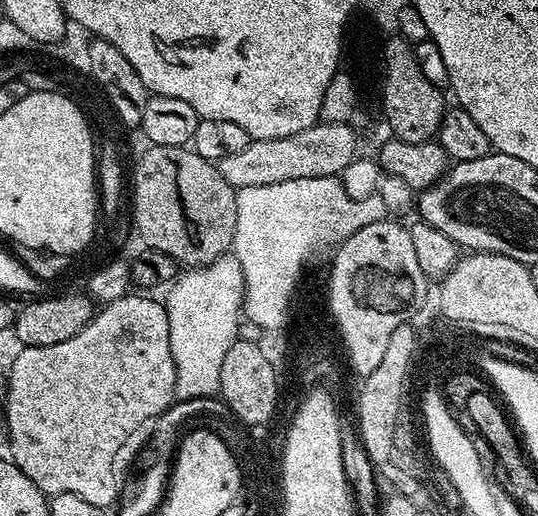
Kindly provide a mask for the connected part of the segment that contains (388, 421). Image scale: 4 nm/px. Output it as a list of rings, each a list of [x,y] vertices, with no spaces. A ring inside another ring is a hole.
[[[399,328],[391,338],[389,349],[381,357],[381,362],[373,374],[362,377],[363,389],[359,392],[359,426],[358,437],[364,451],[371,459],[376,473],[387,484],[392,480],[403,480],[403,472],[391,464],[391,428],[395,428],[395,412],[399,412],[399,396],[403,396],[404,380],[406,380],[407,360],[410,350],[414,347],[414,336],[410,328]]]

